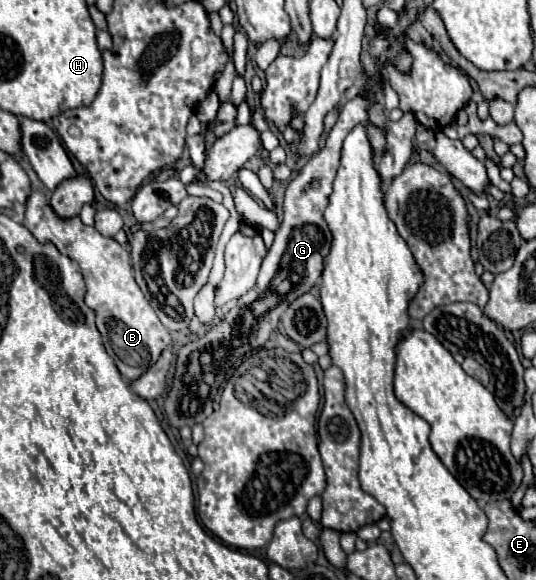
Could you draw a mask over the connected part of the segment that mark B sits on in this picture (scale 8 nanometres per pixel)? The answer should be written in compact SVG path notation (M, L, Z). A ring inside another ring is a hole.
M42 189L30 191L30 197L26 199L24 225L38 241L54 243L60 253L78 263L80 273L86 281L84 301L96 313L96 327L102 335L108 355L114 359L122 377L126 377L128 381L138 379L148 369L148 363L156 363L156 359L172 343L172 339L156 317L154 309L148 305L138 283L134 281L128 251L112 237L102 237L94 227L84 225L80 217L58 217Z

